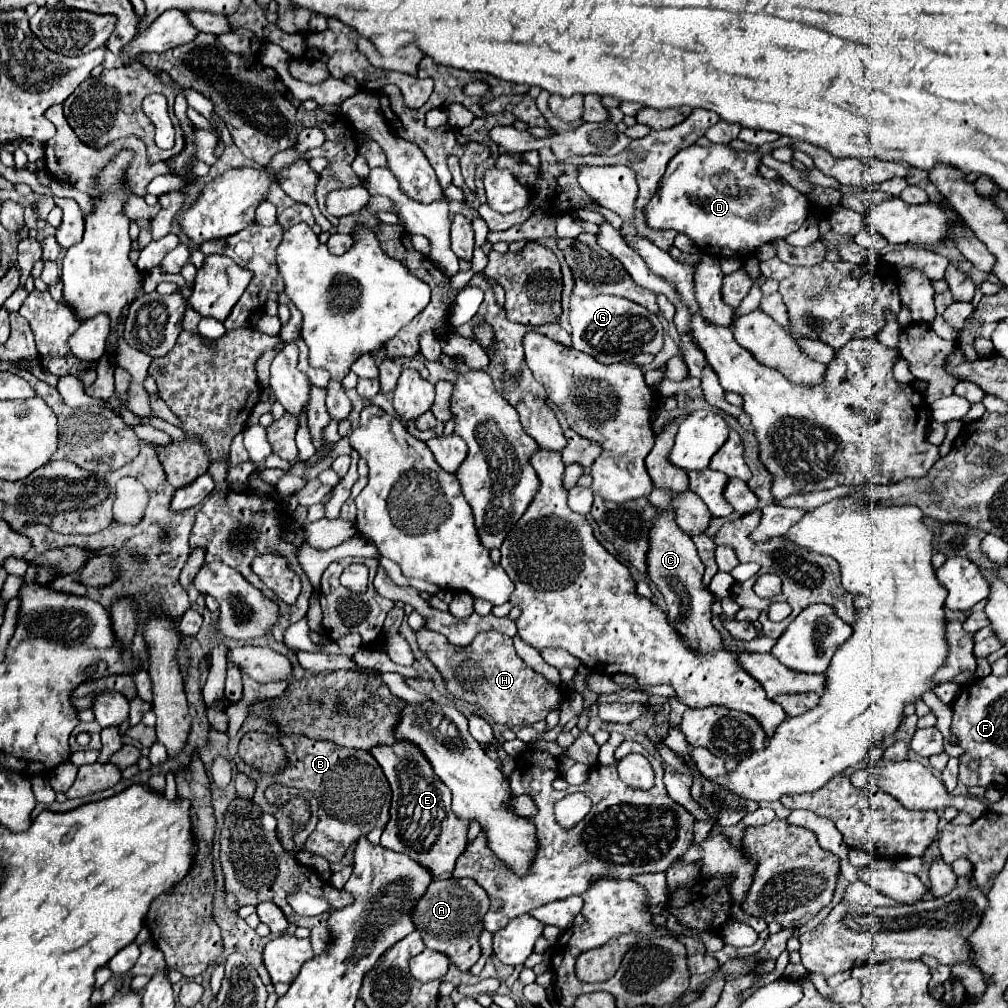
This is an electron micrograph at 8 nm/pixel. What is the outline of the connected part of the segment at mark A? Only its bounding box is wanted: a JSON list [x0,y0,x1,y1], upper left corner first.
[413,877,489,971]

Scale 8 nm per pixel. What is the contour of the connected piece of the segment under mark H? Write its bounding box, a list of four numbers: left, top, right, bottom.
[415,629,563,727]

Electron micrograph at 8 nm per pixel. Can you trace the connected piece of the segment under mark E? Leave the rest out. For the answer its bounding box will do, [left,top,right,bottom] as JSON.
[371,739,469,877]

